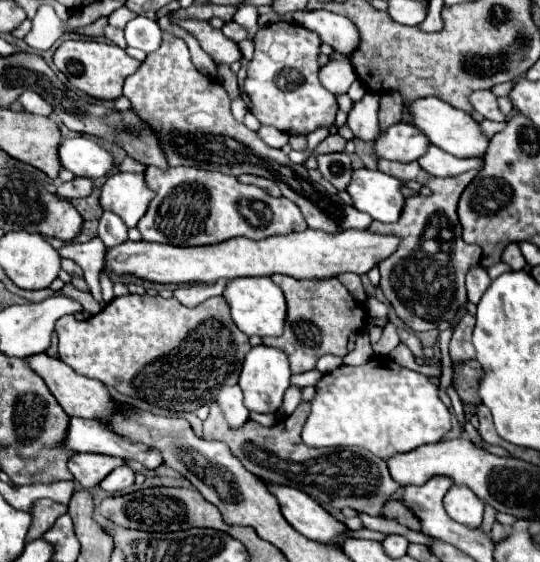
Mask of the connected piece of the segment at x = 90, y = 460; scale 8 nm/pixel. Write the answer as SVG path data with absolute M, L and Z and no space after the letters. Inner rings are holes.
M75 454L69 460L69 470L75 476L75 480L87 490L97 486L107 474L111 474L121 464L125 462L103 454Z

